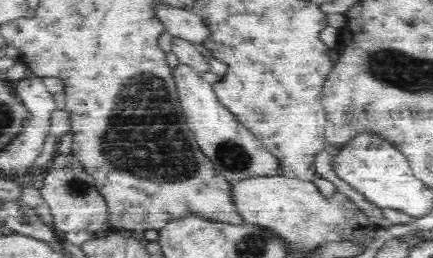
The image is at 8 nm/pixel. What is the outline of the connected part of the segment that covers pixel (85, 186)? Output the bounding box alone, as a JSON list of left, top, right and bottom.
[41,152,108,233]

